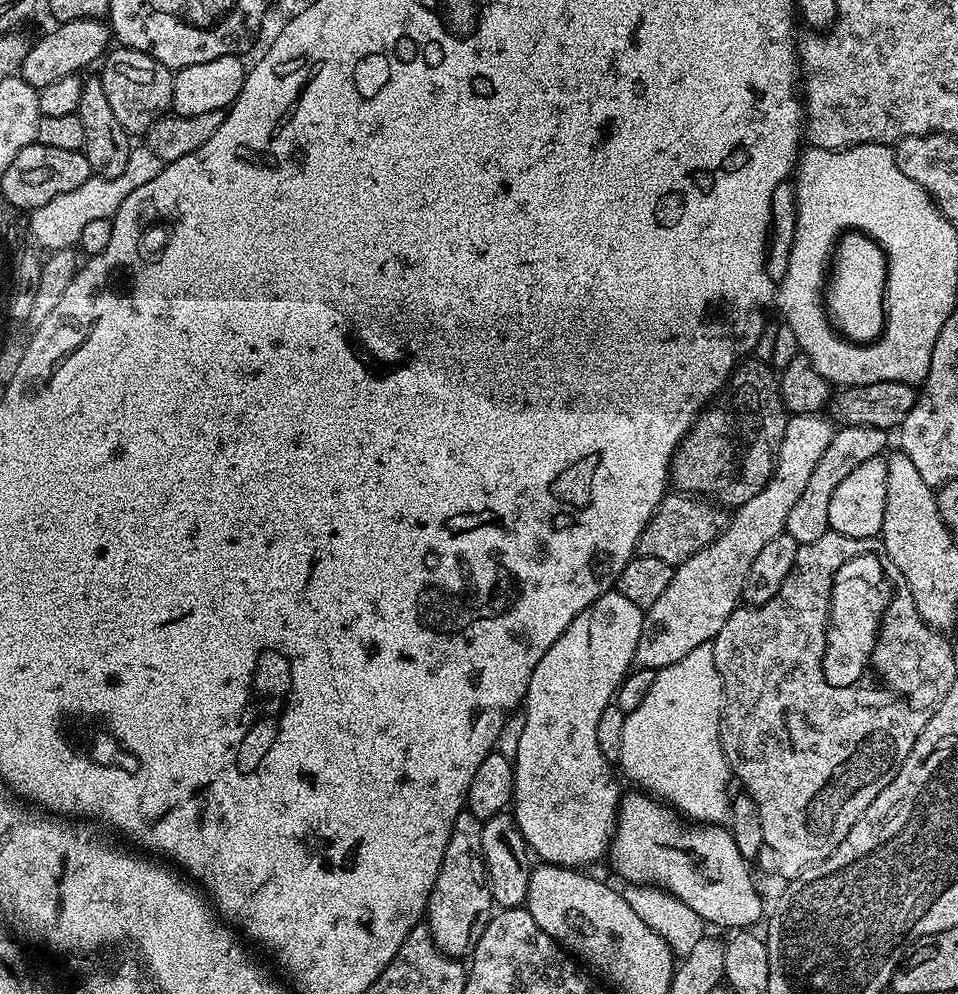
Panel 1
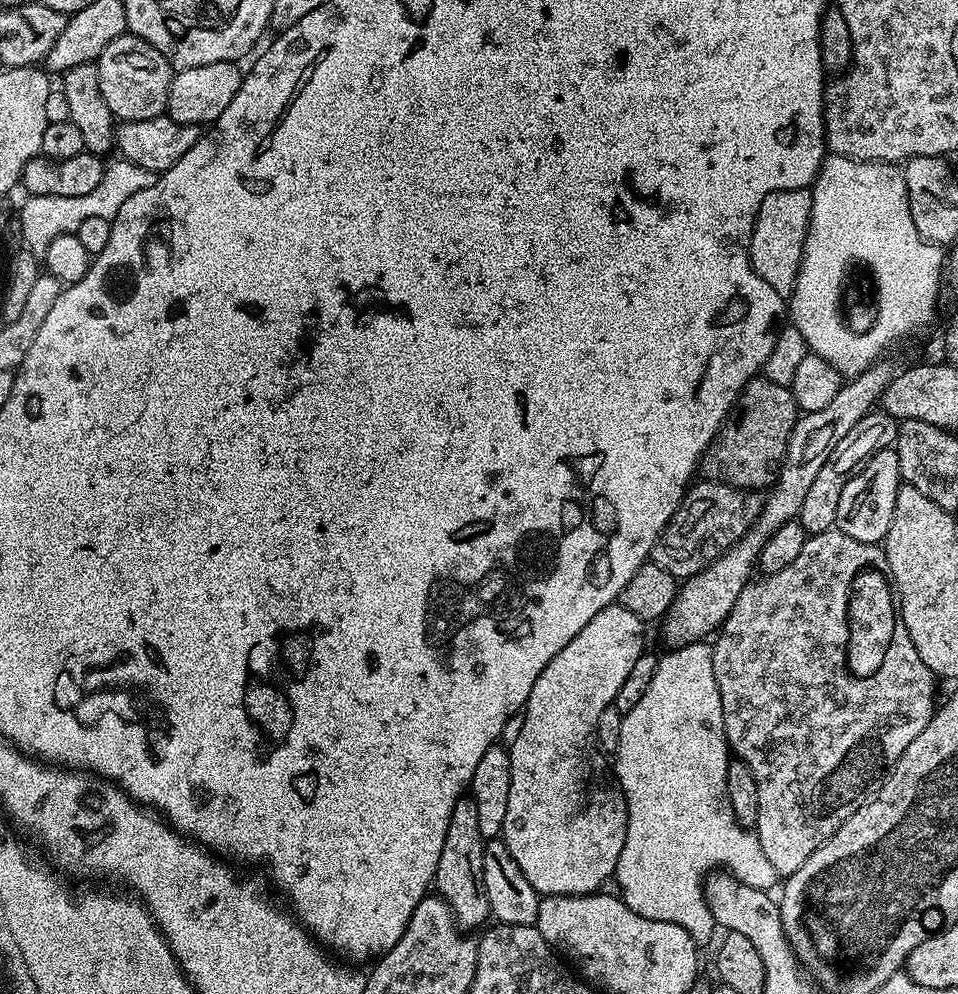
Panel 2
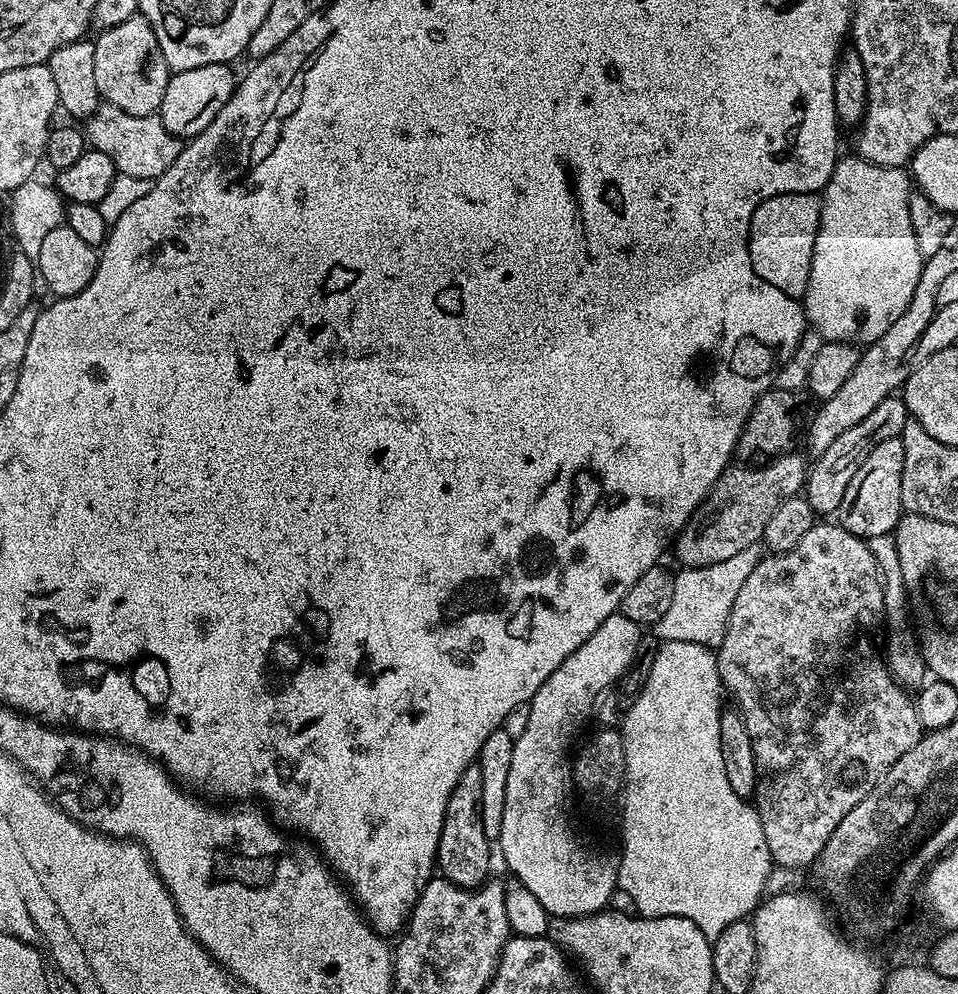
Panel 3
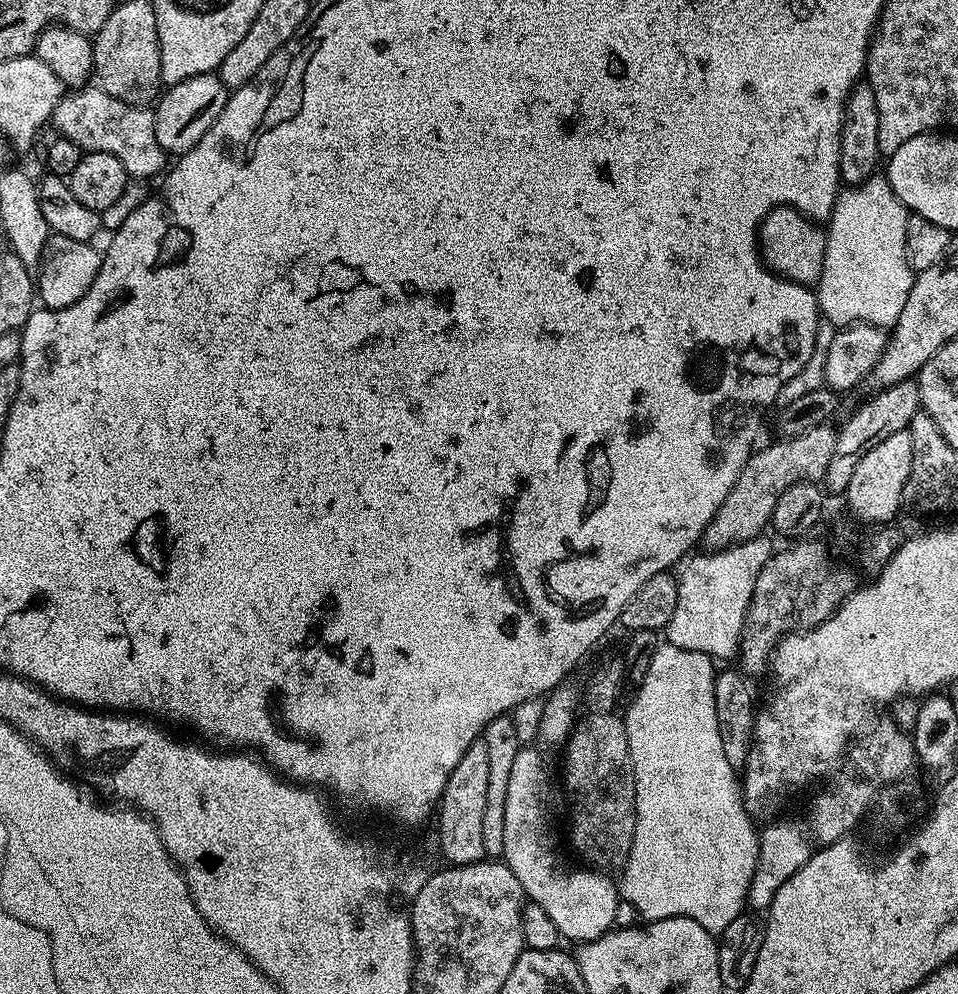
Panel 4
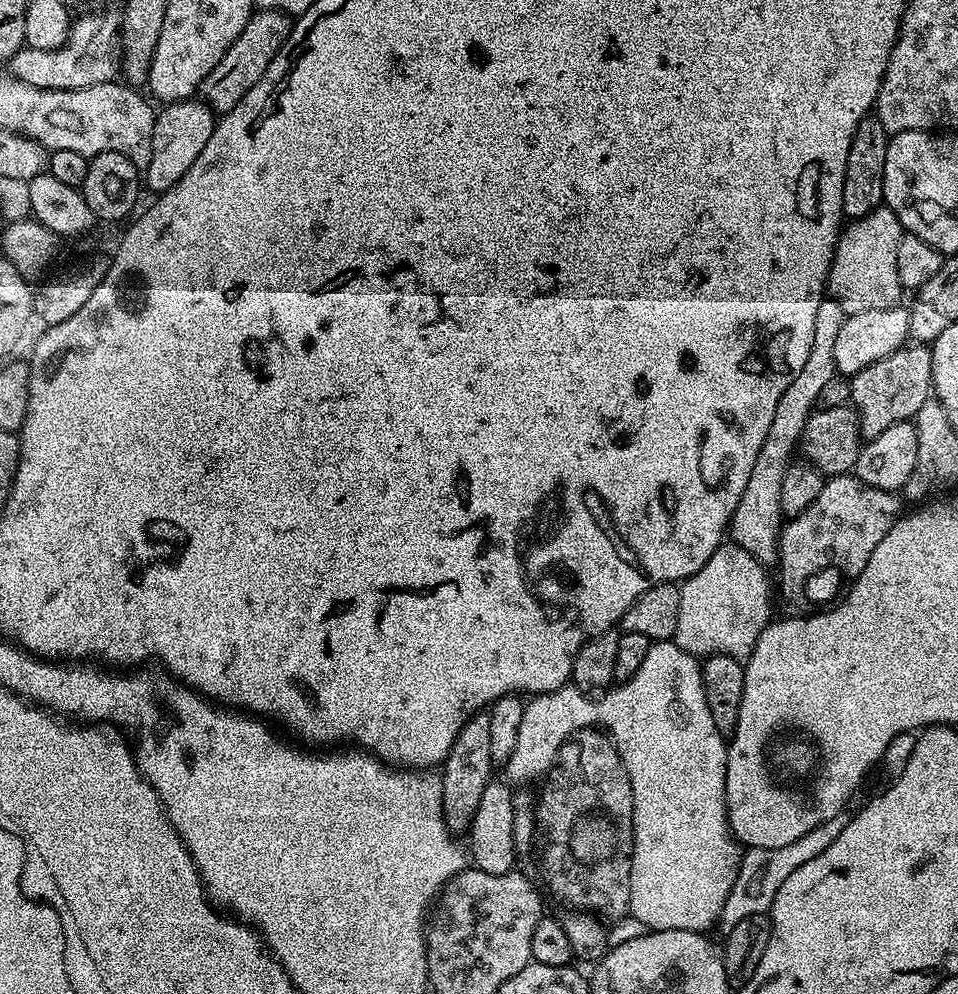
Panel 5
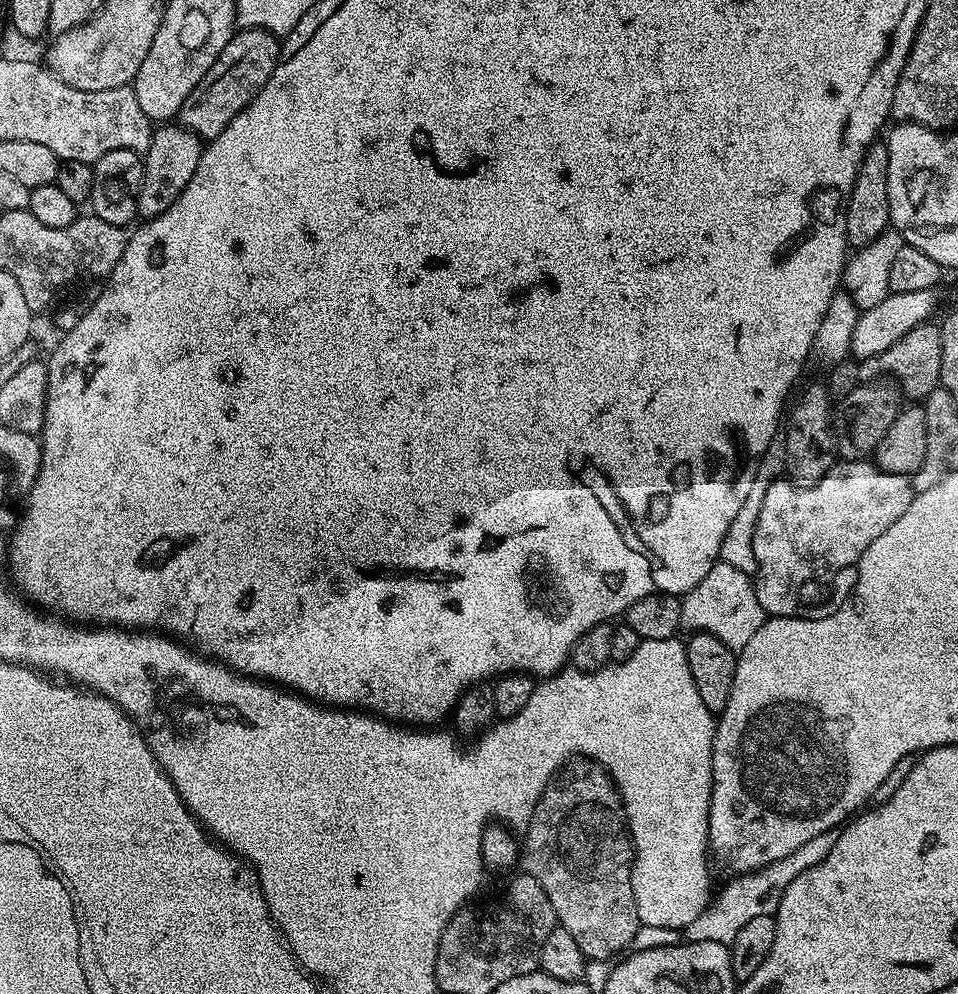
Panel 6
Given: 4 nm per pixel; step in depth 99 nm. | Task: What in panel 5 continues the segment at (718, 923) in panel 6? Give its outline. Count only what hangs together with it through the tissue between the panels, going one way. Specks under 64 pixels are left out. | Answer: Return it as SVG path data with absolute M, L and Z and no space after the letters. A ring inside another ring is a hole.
M840 813L834 815L822 825L816 826L809 833L802 835L797 841L790 842L787 846L747 849L741 855L740 867L737 868L734 886L731 887L730 894L727 895L726 902L723 904L723 914L720 919L720 924L723 925L722 928L730 929L742 921L743 918L753 914L769 913L783 882L786 882L798 866L810 862L811 858L816 858L818 854L826 850L830 842L834 842L842 830L845 829L847 821L847 815Z

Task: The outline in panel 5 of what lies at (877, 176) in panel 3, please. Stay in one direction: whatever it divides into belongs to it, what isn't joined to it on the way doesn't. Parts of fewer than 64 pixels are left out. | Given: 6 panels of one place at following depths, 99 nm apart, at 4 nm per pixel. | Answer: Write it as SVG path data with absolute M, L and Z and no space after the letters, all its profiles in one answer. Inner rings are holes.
M886 206L875 208L869 216L853 220L840 233L840 241L836 244L836 253L832 259L832 269L828 271L827 291L833 300L844 307L845 313L874 310L875 308L891 308L902 295L898 282L898 242L905 235L905 230L898 222L896 215Z

